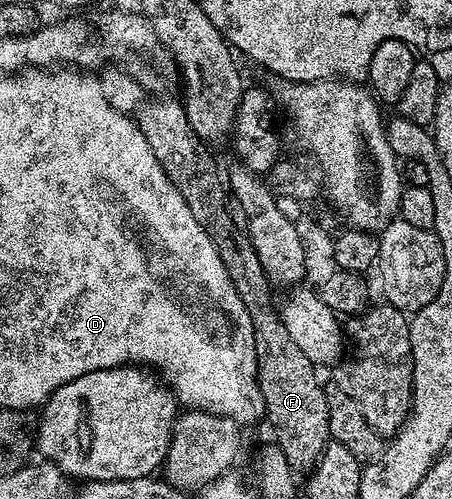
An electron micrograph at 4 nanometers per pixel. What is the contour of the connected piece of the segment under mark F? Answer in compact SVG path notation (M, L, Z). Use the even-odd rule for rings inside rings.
M173 97L150 98L136 112L135 122L140 127L143 137L147 137L147 145L151 145L151 153L155 153L155 157L163 165L167 177L175 185L175 189L179 189L179 193L183 193L183 201L187 201L187 209L191 209L191 213L195 213L195 221L199 221L199 225L203 225L203 229L207 229L211 241L215 241L215 245L219 249L219 257L223 257L223 265L227 265L227 273L231 277L239 297L243 297L243 303L247 305L255 333L257 380L261 385L265 401L264 418L269 419L270 425L273 426L273 435L277 438L274 439L276 446L281 448L290 467L294 472L308 473L312 471L318 457L323 453L326 443L331 439L325 387L317 384L318 368L307 357L307 353L303 353L303 349L299 349L299 345L295 345L291 333L287 333L287 327L281 320L278 304L273 304L272 289L274 290L274 288L271 286L270 277L263 269L248 234L235 229L235 221L231 221L231 213L227 213L229 204L227 187L223 182L223 171L217 168L216 157L209 152L212 151L210 144L206 143L204 139L200 139L195 133L195 129L191 129L191 121L187 121L184 102L177 100L176 103Z

